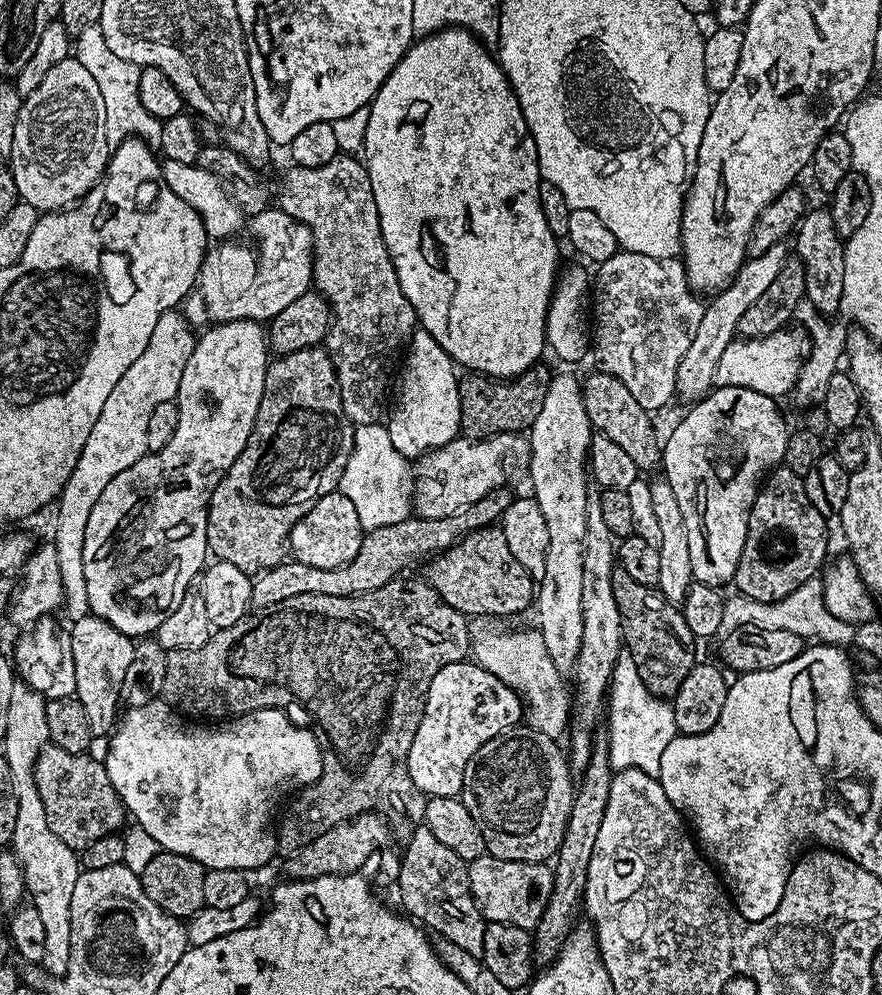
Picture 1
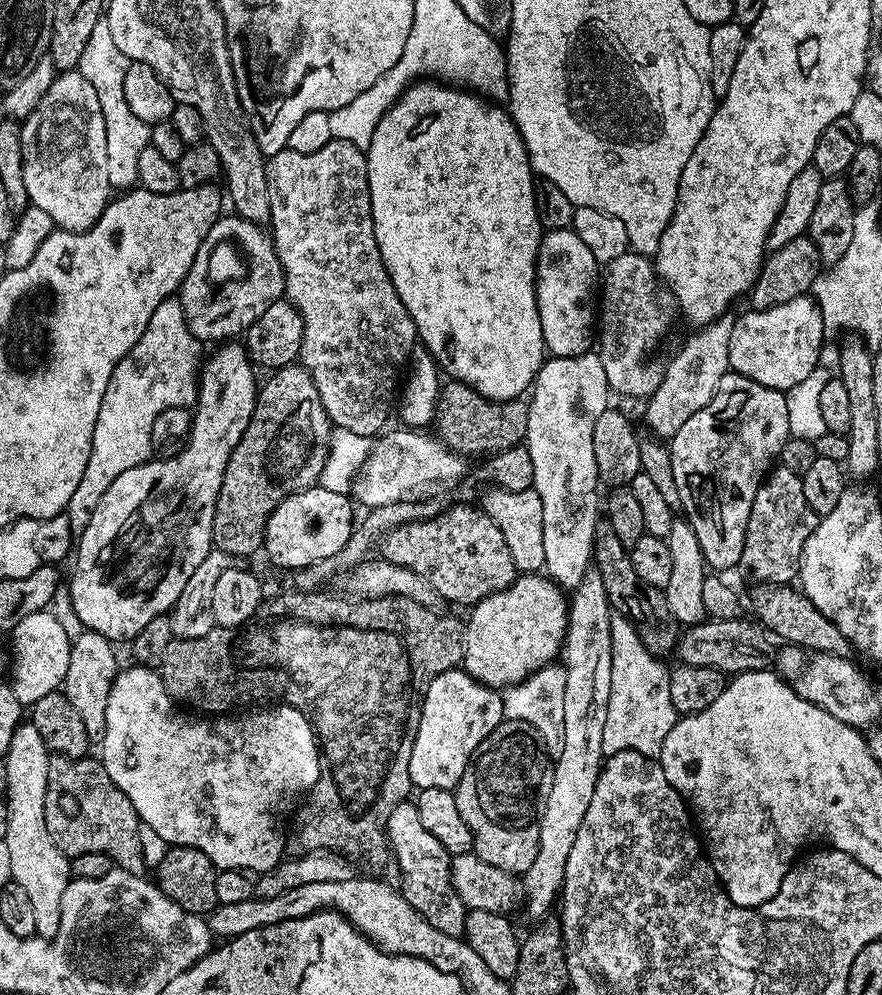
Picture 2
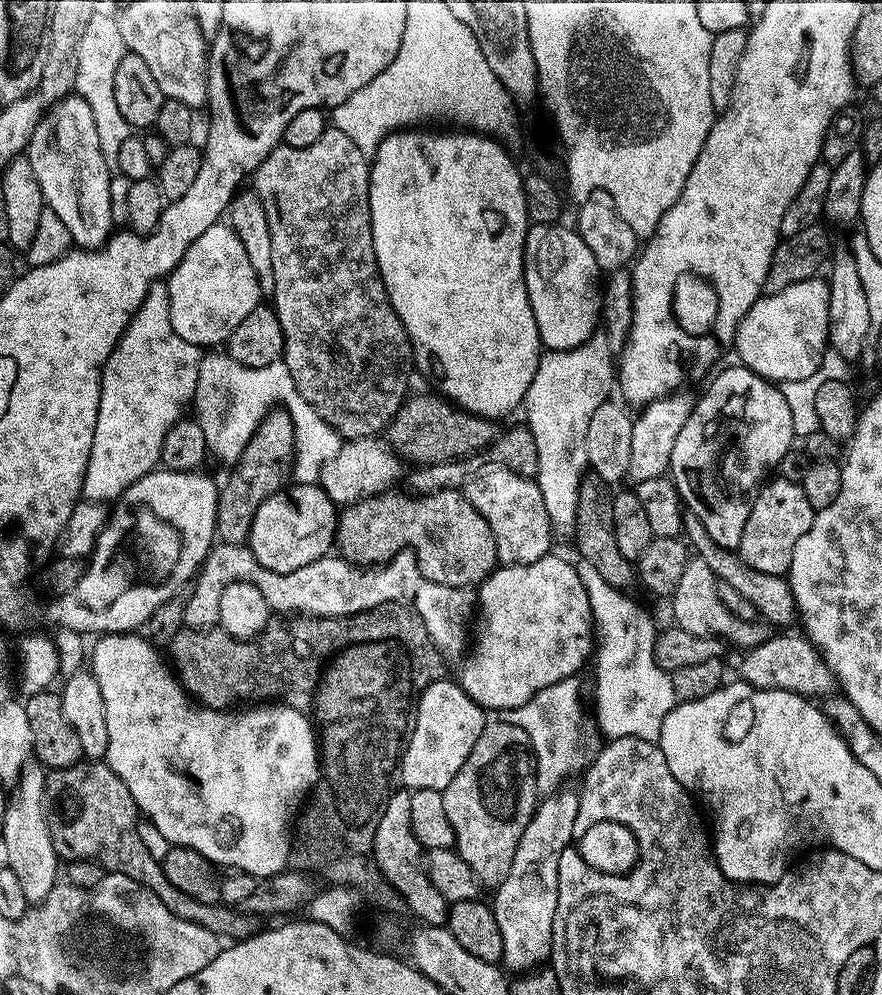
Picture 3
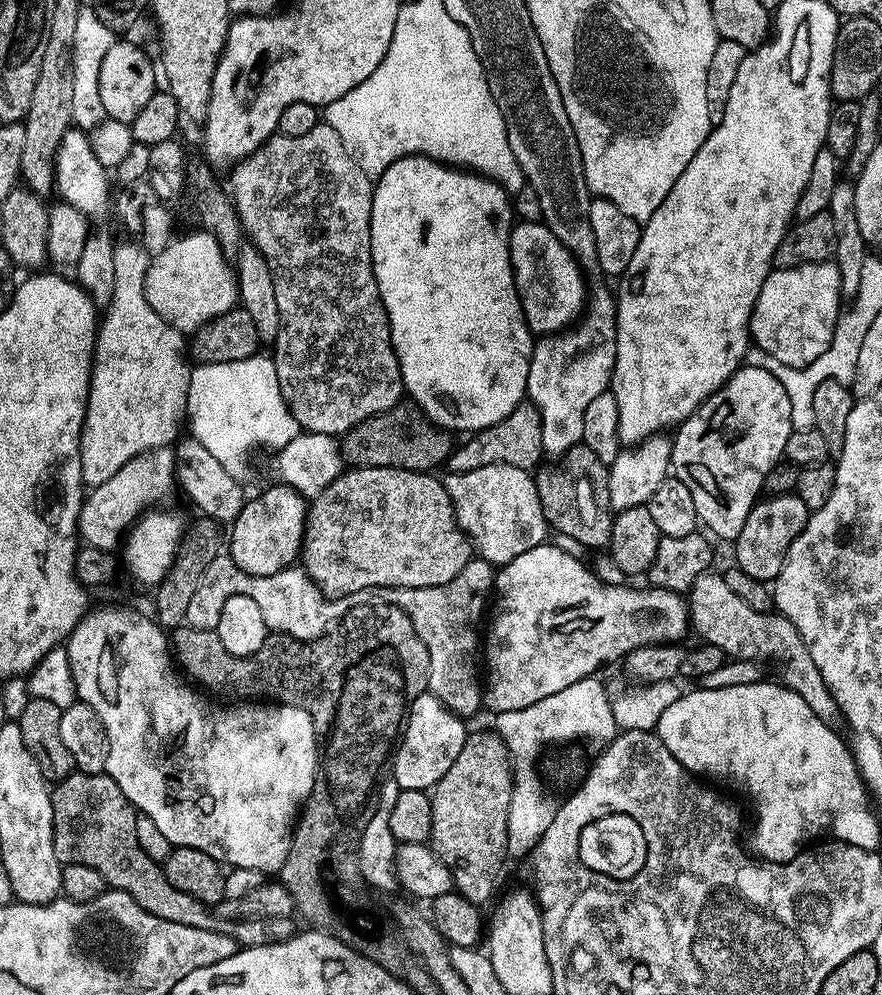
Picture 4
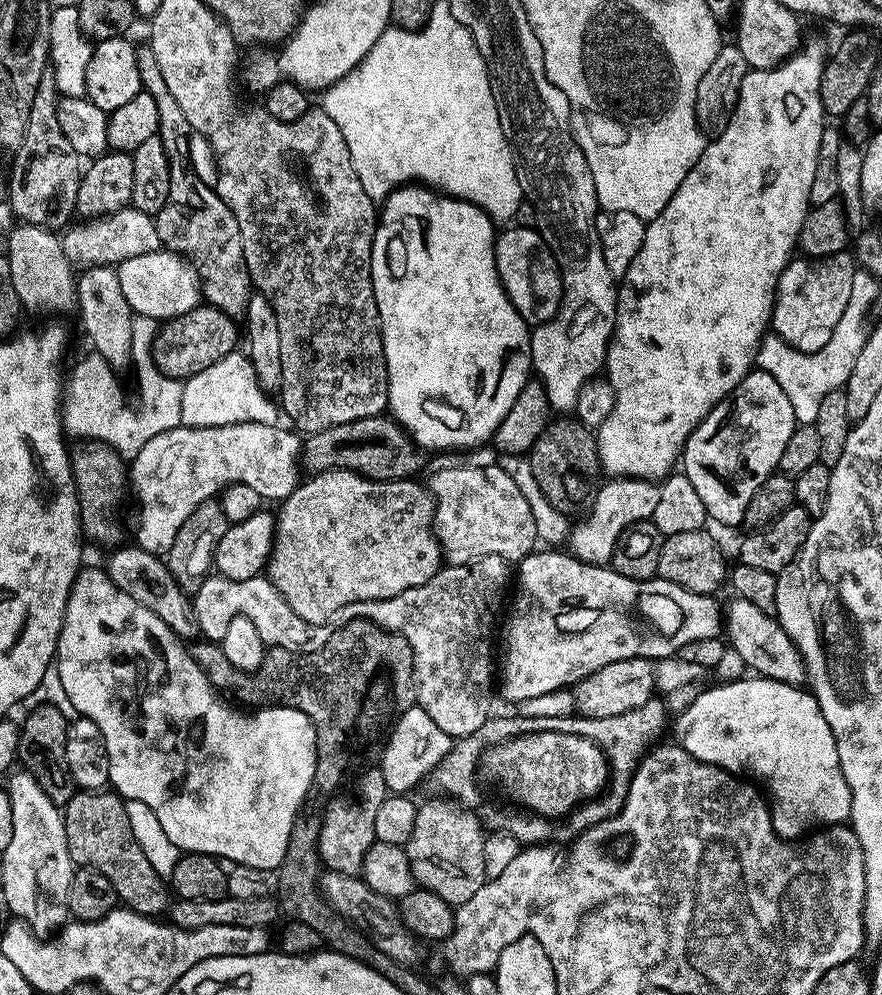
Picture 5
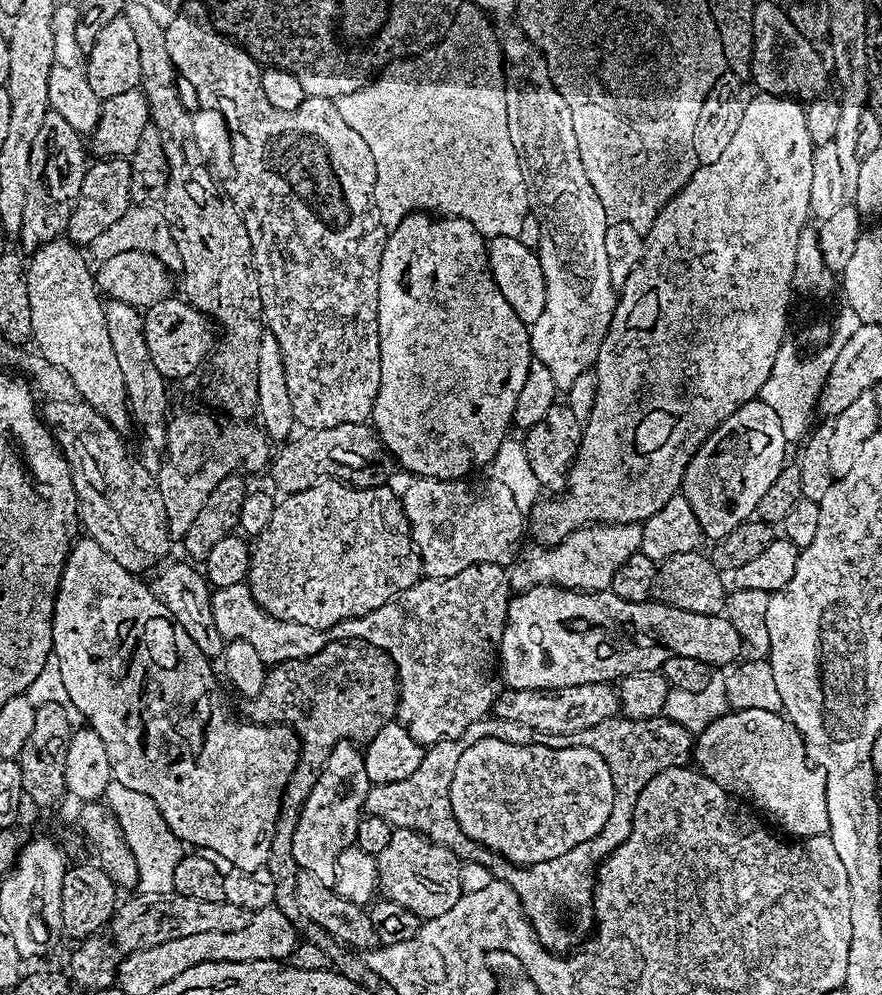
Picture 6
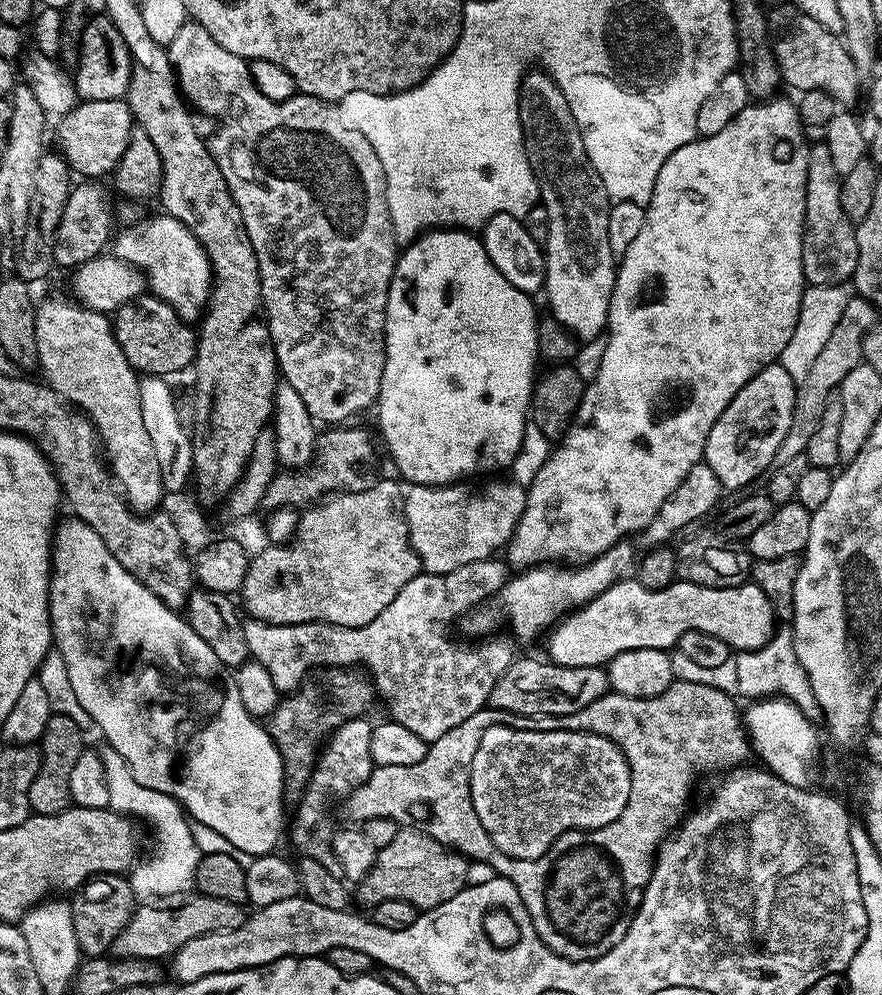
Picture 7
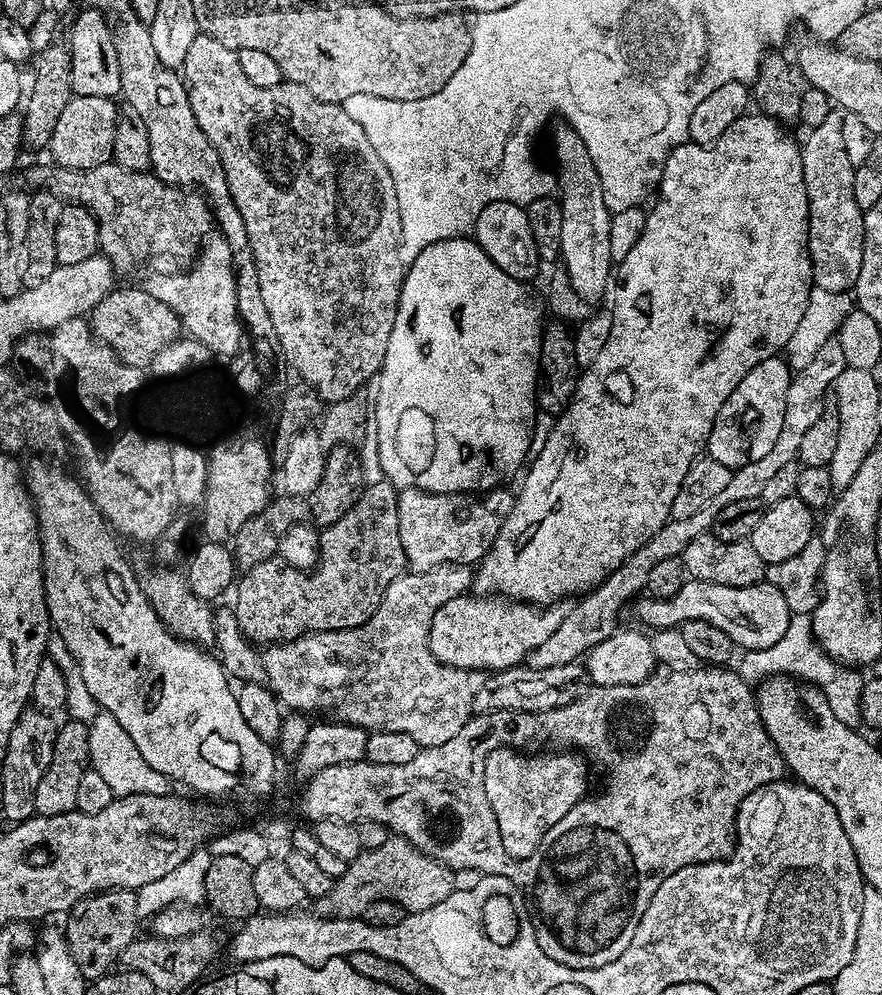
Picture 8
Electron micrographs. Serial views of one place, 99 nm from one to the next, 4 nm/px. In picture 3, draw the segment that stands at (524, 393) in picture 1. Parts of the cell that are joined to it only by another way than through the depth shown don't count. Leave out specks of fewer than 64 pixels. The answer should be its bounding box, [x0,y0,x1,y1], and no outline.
[386,392,498,466]

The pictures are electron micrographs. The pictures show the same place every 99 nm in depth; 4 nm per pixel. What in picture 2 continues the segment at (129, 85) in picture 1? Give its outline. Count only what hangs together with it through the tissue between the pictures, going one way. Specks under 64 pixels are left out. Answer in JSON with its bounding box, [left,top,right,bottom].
[79,17,151,190]

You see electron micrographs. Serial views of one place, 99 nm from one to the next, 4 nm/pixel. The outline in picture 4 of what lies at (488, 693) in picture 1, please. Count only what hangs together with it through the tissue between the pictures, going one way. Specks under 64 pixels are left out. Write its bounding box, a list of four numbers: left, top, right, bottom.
[390,691,469,790]

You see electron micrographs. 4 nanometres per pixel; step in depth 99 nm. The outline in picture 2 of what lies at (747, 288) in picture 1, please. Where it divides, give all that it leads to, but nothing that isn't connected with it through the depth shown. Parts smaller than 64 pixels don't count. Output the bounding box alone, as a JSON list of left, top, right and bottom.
[644,314,736,442]

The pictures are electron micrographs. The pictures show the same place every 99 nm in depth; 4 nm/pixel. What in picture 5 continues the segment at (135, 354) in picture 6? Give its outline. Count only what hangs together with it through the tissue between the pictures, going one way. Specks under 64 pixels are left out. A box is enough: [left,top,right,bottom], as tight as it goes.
[76,266,134,369]

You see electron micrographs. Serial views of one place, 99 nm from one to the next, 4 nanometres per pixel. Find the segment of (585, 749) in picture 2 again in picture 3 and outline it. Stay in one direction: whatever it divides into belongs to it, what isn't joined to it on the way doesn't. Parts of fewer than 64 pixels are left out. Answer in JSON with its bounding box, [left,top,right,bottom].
[490,791,580,974]

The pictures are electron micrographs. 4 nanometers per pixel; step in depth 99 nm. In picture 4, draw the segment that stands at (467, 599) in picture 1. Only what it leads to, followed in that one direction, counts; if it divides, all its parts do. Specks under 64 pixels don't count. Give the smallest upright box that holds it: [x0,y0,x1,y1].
[302,466,474,598]

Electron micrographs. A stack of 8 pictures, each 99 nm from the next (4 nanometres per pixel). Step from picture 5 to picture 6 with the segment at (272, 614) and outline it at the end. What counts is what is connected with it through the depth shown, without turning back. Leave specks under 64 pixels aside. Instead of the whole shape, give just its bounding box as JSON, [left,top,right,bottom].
[216,583,330,666]

